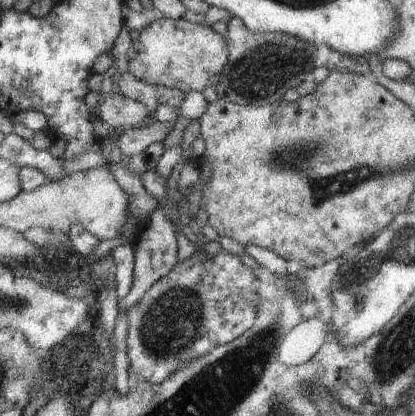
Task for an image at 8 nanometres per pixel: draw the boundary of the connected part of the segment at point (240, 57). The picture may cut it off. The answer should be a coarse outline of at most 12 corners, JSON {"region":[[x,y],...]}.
{"region":[[231,16],[213,88],[244,106],[281,102],[316,68],[316,45],[253,33]]}

